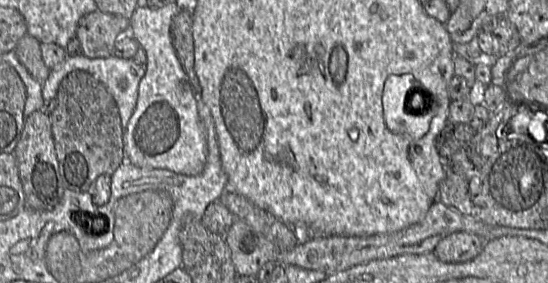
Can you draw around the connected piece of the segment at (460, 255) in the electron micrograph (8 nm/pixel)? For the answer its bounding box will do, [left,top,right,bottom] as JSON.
[434,232,485,263]

